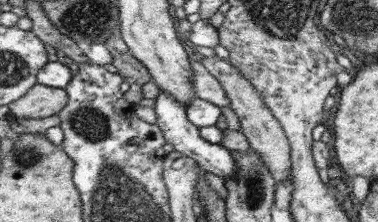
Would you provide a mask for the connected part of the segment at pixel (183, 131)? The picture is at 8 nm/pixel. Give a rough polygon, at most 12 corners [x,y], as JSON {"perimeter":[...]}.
{"perimeter":[[161,90],[155,124],[203,173],[236,177],[230,151],[205,142],[181,103]]}

